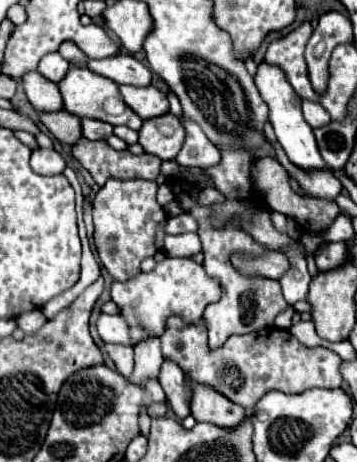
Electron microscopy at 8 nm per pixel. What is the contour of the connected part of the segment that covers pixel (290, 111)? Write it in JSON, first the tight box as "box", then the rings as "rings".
{"box":[254,60,326,168],"rings":[[[262,60],[256,68],[254,84],[256,84],[262,100],[270,108],[270,124],[274,126],[276,138],[278,138],[280,146],[284,148],[284,152],[288,154],[290,162],[300,168],[326,168],[326,164],[318,152],[314,132],[302,116],[302,108],[300,108],[302,100],[300,100],[300,96],[296,96],[294,88],[288,84],[288,78],[284,76],[284,72],[280,72],[280,68],[276,68],[276,64],[268,64],[266,60]]]}

